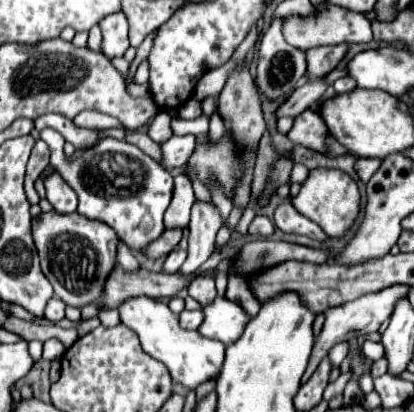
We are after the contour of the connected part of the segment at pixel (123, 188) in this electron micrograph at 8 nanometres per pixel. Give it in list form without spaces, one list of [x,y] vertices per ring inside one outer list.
[[[44,129],[40,131],[40,139],[46,141],[52,151],[50,165],[56,167],[58,173],[76,191],[80,199],[78,205],[80,215],[114,227],[118,237],[132,251],[142,251],[144,247],[148,247],[148,243],[154,243],[154,239],[158,239],[164,233],[162,219],[164,211],[172,201],[174,179],[170,171],[166,171],[158,161],[142,153],[132,143],[106,137],[100,143],[100,163],[68,163],[62,151],[64,137],[58,131]]]

